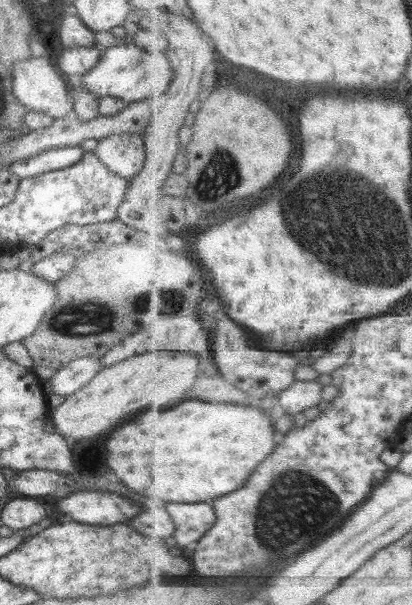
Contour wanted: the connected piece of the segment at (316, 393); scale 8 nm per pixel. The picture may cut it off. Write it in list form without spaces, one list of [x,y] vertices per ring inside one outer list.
[[[297,379],[293,386],[279,396],[282,412],[295,416],[314,406],[319,407],[319,404],[323,402],[322,392],[324,392],[324,386],[321,382]]]

